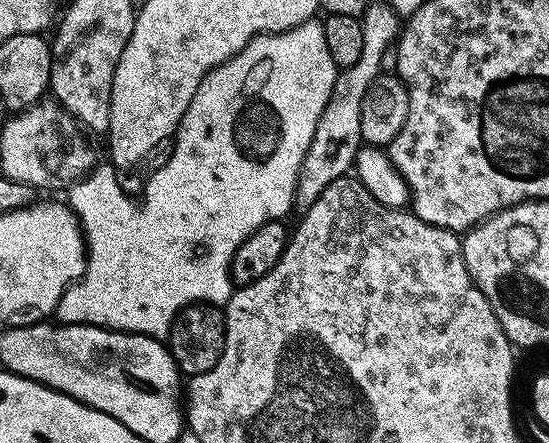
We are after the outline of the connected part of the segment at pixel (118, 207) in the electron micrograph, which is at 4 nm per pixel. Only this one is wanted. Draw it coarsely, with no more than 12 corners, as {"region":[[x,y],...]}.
{"region":[[321,22],[200,81],[129,199],[69,188],[57,322],[161,340],[287,218],[339,68]]}

